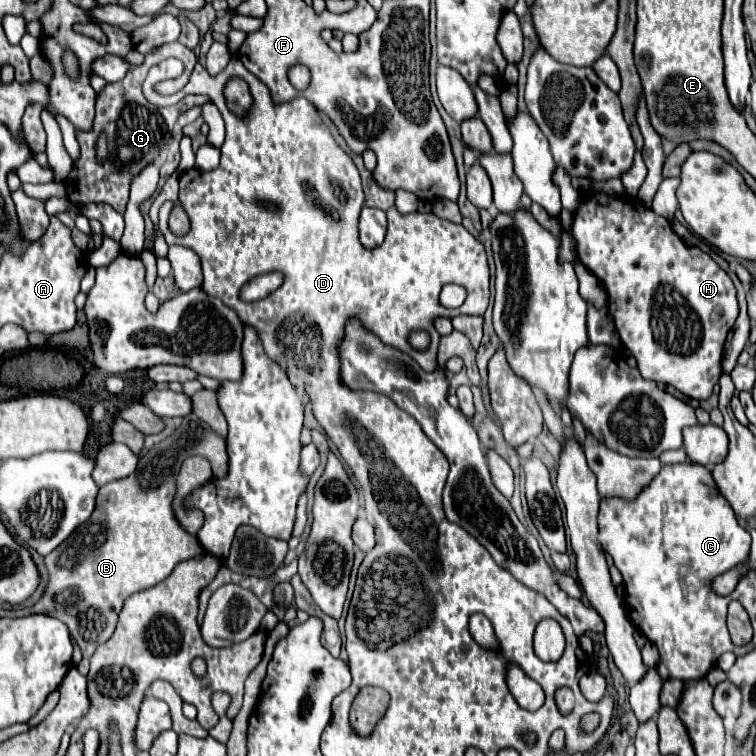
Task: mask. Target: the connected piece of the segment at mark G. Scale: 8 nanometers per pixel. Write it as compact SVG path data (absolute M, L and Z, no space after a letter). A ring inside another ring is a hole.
M180 42L164 44L164 46L154 48L150 54L146 54L146 60L142 66L132 68L120 82L108 84L102 88L102 92L96 94L94 130L76 132L76 138L80 144L80 158L74 162L74 168L64 182L68 200L72 204L86 206L90 202L106 202L114 210L124 212L132 176L136 176L148 162L152 162L158 156L158 152L166 146L166 140L168 140L168 136L172 136L170 132L172 132L178 116L186 108L202 106L204 102L208 102L208 96L186 96L174 106L158 108L142 96L142 82L150 70L150 66L154 66L166 58L178 58L178 60L184 60L184 64L196 64L196 56L190 48L182 46ZM100 132L106 132L108 150L110 150L110 156L102 166L96 164L96 152L94 152L94 142Z

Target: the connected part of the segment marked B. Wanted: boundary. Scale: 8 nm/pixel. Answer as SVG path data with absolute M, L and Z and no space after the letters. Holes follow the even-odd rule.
M188 414L180 428L140 458L138 468L130 476L104 484L98 490L96 508L90 520L44 558L48 568L48 586L42 598L28 608L14 610L14 616L48 614L62 620L80 646L82 660L74 664L80 674L88 674L88 662L94 648L112 636L120 606L130 594L162 582L170 576L176 564L184 562L184 558L194 558L204 552L198 540L190 536L200 530L202 512L188 512L182 500L188 492L192 492L192 488L198 488L212 478L212 468L208 458L192 454L226 456L226 440L218 438L200 418ZM172 500L178 504L170 510Z

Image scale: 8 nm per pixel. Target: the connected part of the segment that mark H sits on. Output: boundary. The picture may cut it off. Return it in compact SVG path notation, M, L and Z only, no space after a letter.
M592 194L592 198L582 200L576 210L572 234L576 236L576 244L580 244L580 260L584 260L584 266L606 286L608 308L618 334L634 354L640 374L648 380L674 386L692 400L708 400L722 374L726 336L738 316L736 288L728 274L706 252L696 246L686 246L666 218L656 216L636 198Z

